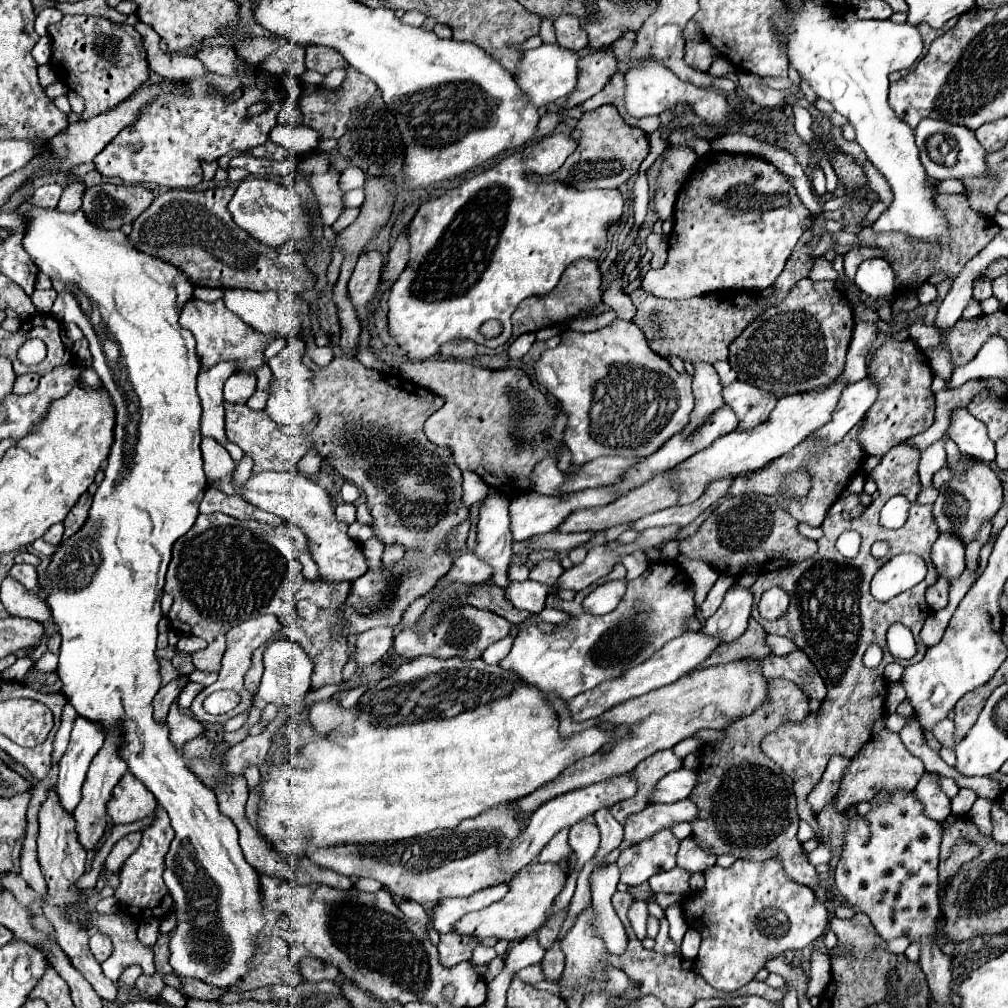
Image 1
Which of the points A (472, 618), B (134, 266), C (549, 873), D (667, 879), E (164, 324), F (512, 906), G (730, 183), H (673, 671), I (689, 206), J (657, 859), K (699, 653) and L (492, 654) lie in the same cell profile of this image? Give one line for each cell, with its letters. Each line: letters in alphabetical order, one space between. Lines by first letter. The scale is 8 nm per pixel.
A
B E
C F
D
G I
H K
J
L

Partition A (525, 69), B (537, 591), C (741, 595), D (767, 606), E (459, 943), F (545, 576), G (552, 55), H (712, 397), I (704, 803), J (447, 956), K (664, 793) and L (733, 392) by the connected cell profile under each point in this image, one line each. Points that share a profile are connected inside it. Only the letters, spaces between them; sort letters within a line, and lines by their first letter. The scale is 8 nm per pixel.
A G
B
C
D
E J
F
H
I
K
L

